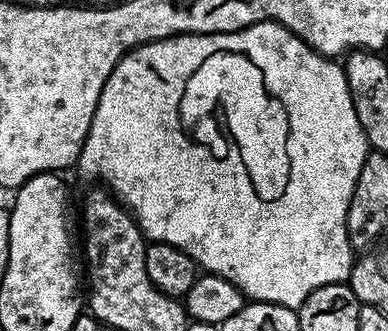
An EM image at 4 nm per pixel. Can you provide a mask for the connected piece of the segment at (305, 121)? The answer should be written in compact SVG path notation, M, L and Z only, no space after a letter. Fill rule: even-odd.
M265 21L221 35L174 35L170 39L153 39L122 56L98 97L84 148L80 150L78 168L88 179L101 179L105 183L101 184L132 212L145 240L174 245L182 249L182 253L190 253L197 268L226 277L226 281L233 283L249 300L299 309L314 289L327 283L343 283L352 271L354 248L348 241L346 217L358 173L362 173L362 165L369 154L362 125L358 125L358 113L354 113L354 101L350 101L343 66L313 51L282 24Z

